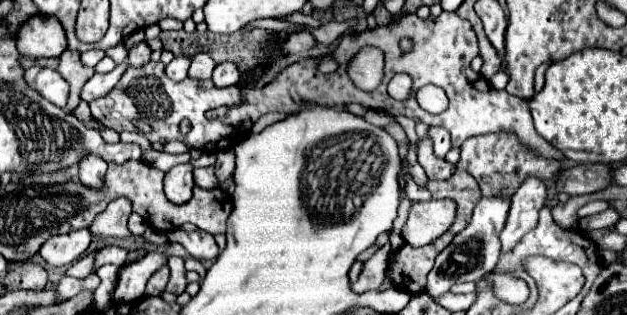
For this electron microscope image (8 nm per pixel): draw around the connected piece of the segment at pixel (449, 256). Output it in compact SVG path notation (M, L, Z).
M493 194L493 196L481 196L477 206L473 208L471 222L463 232L455 236L455 240L437 256L433 270L429 272L429 282L425 292L431 296L445 294L455 282L477 282L489 270L495 268L499 254L501 254L501 242L499 234L505 228L505 214L509 214L509 196L507 194Z

